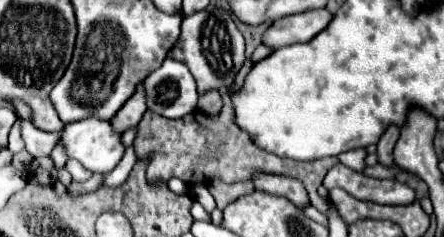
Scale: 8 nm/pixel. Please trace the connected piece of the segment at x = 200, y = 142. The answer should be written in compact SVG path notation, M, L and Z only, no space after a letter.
M222 95L222 109L216 115L206 115L196 111L192 115L184 115L180 119L166 119L156 115L152 109L144 113L140 123L136 125L136 139L132 143L138 161L148 161L146 177L148 181L168 181L172 177L182 179L188 187L210 183L210 181L224 181L224 183L238 183L238 181L254 181L258 173L272 173L300 179L308 191L310 203L324 215L330 213L330 203L318 195L318 187L324 181L324 175L338 163L338 157L332 159L318 159L318 161L294 161L282 159L272 153L260 151L244 131L236 127L232 121L232 103L230 97Z

